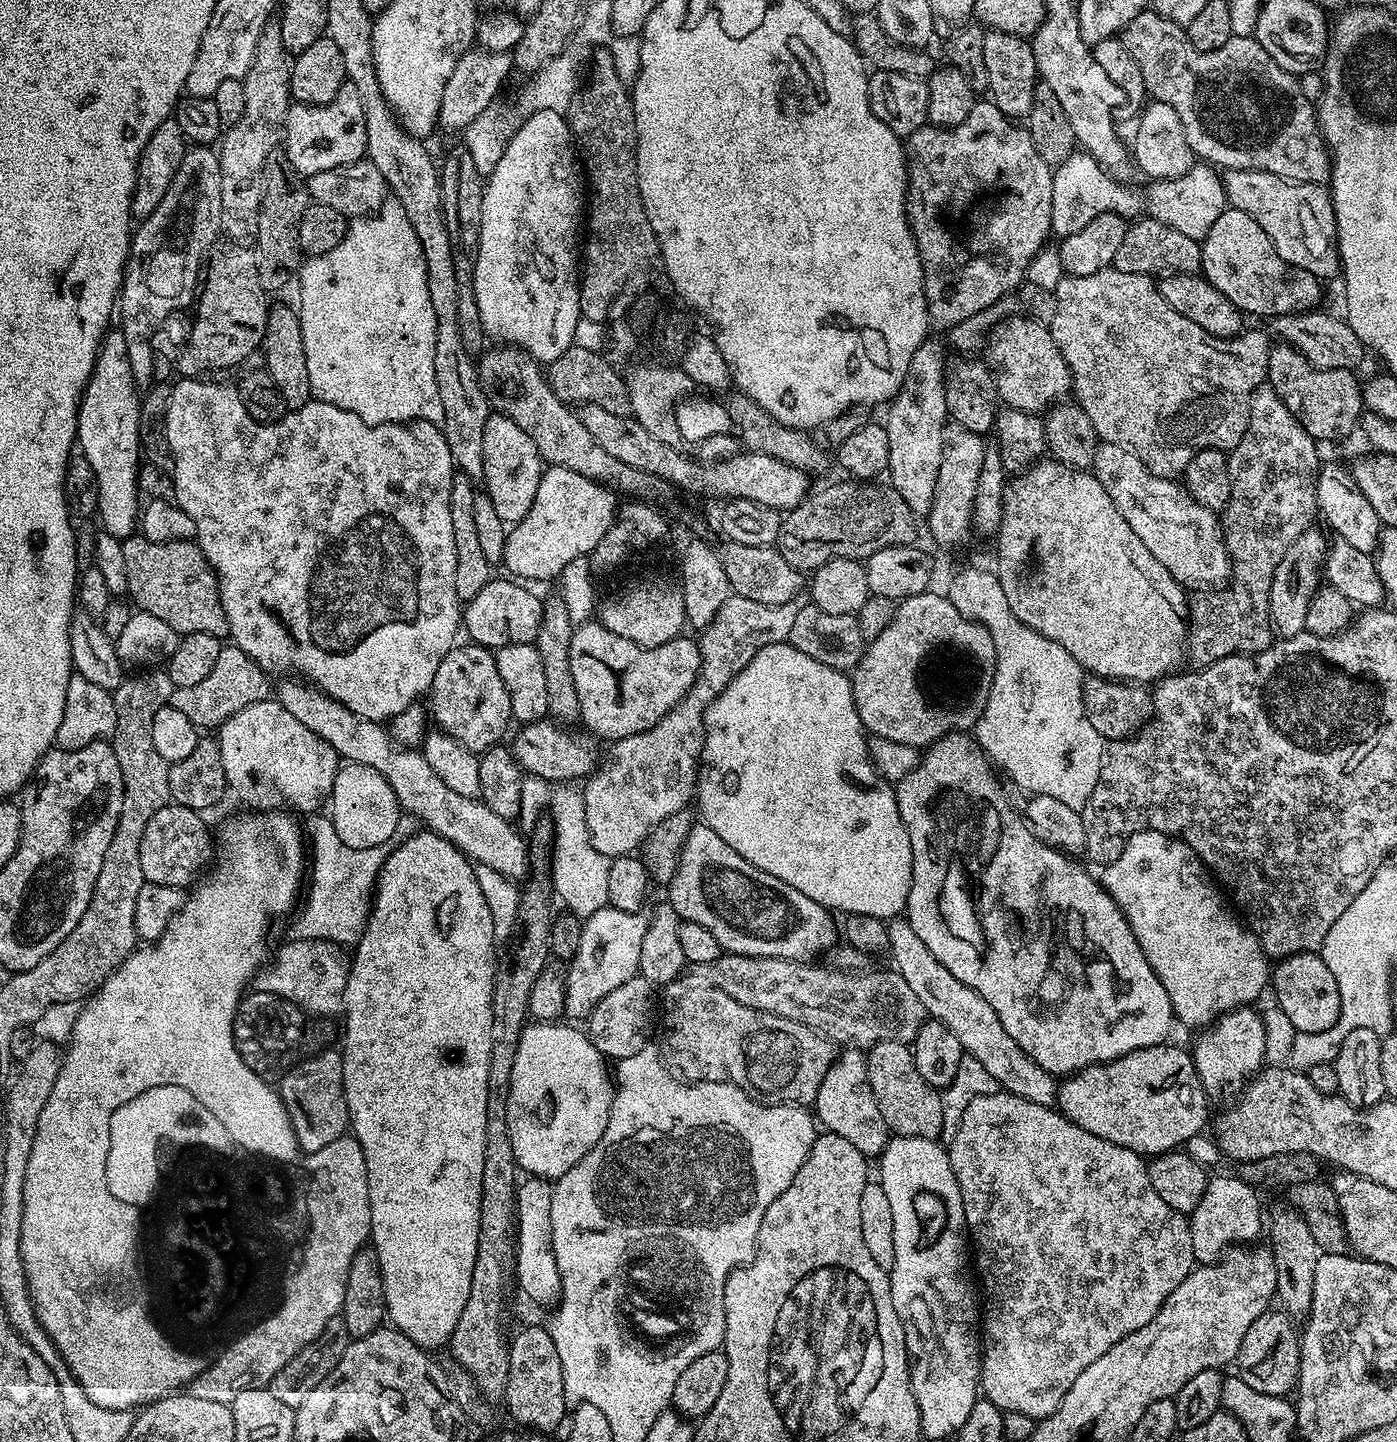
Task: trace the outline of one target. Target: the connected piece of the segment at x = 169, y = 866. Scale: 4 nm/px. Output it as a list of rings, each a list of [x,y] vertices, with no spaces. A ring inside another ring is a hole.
[[[169,802],[162,806],[162,810],[158,810],[158,814],[154,814],[154,818],[150,818],[150,822],[146,822],[140,857],[142,874],[147,883],[187,889],[209,867],[212,836],[204,825],[204,818],[192,808]]]

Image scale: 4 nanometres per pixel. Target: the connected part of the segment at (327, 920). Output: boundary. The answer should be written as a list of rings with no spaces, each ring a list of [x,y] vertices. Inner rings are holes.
[[[316,812],[304,822],[304,830],[310,851],[310,871],[298,917],[292,924],[291,935],[295,939],[326,940],[341,946],[354,946],[368,923],[376,880],[389,854],[406,841],[418,828],[415,817],[402,814],[394,834],[378,846],[354,848],[346,846],[338,838],[331,817]]]

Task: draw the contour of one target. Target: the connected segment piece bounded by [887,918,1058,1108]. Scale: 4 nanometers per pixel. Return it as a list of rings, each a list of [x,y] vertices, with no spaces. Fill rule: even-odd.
[[[893,918],[887,921],[887,925],[888,952],[896,963],[893,964],[895,971],[906,978],[918,1002],[922,1002],[925,1013],[931,1019],[942,1022],[942,1026],[946,1026],[946,1030],[958,1038],[965,1053],[976,1058],[1003,1091],[1030,1102],[1038,1102],[1047,1108],[1053,1107],[1058,1091],[1057,1077],[1042,1070],[1042,1066],[1035,1064],[1021,1050],[1018,1042],[1014,1042],[1014,1038],[1002,1030],[1002,1022],[998,1022],[998,1014],[994,1014],[990,1002],[986,1002],[982,994],[970,990],[970,986],[958,982],[958,978],[954,978],[954,974],[950,974],[950,970],[946,970],[946,966],[942,966],[942,962],[938,962],[930,950],[926,950],[926,942],[914,934],[914,926],[910,926],[908,919]]]

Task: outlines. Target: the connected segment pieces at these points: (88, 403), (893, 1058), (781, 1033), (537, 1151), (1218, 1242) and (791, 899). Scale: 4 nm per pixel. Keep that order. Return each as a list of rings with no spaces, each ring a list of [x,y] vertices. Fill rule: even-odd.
[[[112,330],[103,337],[100,353],[92,366],[92,376],[84,386],[84,397],[78,401],[76,417],[76,440],[79,451],[90,462],[96,475],[96,511],[103,535],[127,538],[137,531],[142,511],[142,493],[140,490],[140,402],[141,393],[134,374],[130,370],[130,358],[126,354],[126,338],[119,330]]]
[[[878,1042],[873,1048],[867,1049],[868,1077],[870,1078],[870,1090],[874,1090],[874,1102],[878,1102],[878,1110],[882,1110],[882,1118],[886,1122],[889,1133],[897,1136],[909,1136],[910,1138],[926,1138],[936,1140],[943,1130],[941,1093],[930,1087],[926,1078],[918,1074],[914,1066],[914,1058],[909,1045],[902,1042]]]
[[[681,978],[663,985],[662,992],[664,1000],[662,996],[662,1015],[658,1020],[658,1047],[664,1057],[664,1063],[673,1073],[679,1074],[688,1082],[722,1080],[736,1084],[743,1092],[765,1104],[808,1106],[815,1101],[818,1086],[822,1086],[826,1070],[830,1070],[838,1055],[833,1041],[827,1036],[820,1035],[816,1029],[802,1022],[742,1006],[742,1002],[734,1002],[730,994],[718,990],[713,984],[691,984],[687,978]]]
[[[532,1022],[524,1027],[520,1034],[518,1042],[518,1054],[514,1054],[514,1070],[510,1074],[510,1094],[506,1102],[506,1126],[510,1134],[510,1146],[514,1146],[514,1158],[516,1167],[521,1173],[529,1177],[540,1177],[549,1182],[555,1182],[560,1179],[570,1166],[574,1166],[590,1151],[602,1138],[606,1130],[606,1122],[610,1122],[610,1110],[612,1109],[612,1097],[614,1095],[614,1080],[610,1075],[610,1068],[607,1068],[606,1057],[600,1053],[591,1042],[587,1031],[578,1029],[568,1022]]]
[[[1213,1175],[1206,1186],[1206,1194],[1202,1194],[1202,1202],[1194,1206],[1194,1210],[1188,1216],[1188,1229],[1190,1230],[1190,1246],[1194,1246],[1194,1258],[1196,1264],[1213,1264],[1219,1260],[1229,1248],[1248,1246],[1262,1236],[1262,1224],[1260,1228],[1260,1196],[1253,1185],[1241,1180],[1239,1175],[1216,1176]]]
[[[703,822],[695,823],[690,830],[690,834],[680,851],[680,861],[676,864],[676,873],[673,874],[672,881],[666,886],[666,892],[668,892],[667,903],[671,904],[672,909],[680,915],[681,921],[689,920],[690,922],[698,922],[698,926],[706,926],[706,930],[710,930],[710,934],[714,934],[714,938],[718,938],[721,949],[733,956],[773,956],[779,960],[808,962],[816,958],[812,956],[818,955],[819,952],[826,951],[825,953],[827,953],[837,943],[835,940],[838,940],[838,924],[837,921],[836,924],[832,921],[834,916],[829,909],[814,902],[814,898],[806,898],[806,894],[798,894],[798,890],[794,890],[794,886],[786,886],[786,882],[774,878],[774,874],[766,874],[766,870],[758,870],[758,866],[746,862],[746,858],[742,858],[742,854],[738,854],[738,850],[726,846],[726,842],[722,842],[722,838],[718,838],[718,834],[714,834],[714,830],[710,830]]]

